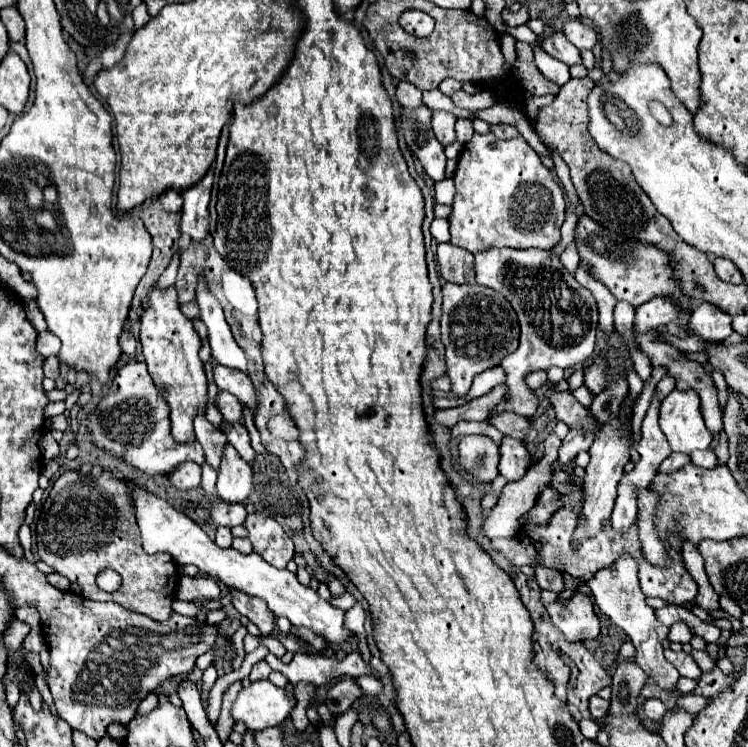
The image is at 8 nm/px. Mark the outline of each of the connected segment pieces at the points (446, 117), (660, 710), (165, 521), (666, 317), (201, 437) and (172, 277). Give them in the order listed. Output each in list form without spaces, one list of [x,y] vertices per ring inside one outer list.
[[[434,111],[434,115],[432,115],[432,131],[434,131],[436,139],[438,139],[444,147],[456,141],[454,123],[456,123],[456,117],[454,117],[452,113]]]
[[[648,699],[644,703],[644,715],[652,721],[660,721],[664,717],[664,711],[666,711],[666,705],[660,699]]]
[[[128,483],[128,485],[132,487],[132,501],[136,507],[142,549],[148,555],[170,553],[180,565],[194,563],[200,571],[208,573],[212,579],[216,579],[224,585],[236,587],[248,595],[256,595],[256,597],[264,599],[276,617],[288,617],[292,625],[304,625],[304,627],[312,629],[314,633],[322,635],[328,643],[342,643],[344,639],[352,637],[352,633],[348,629],[344,629],[344,611],[332,607],[314,589],[300,585],[294,573],[290,573],[288,569],[276,569],[276,567],[268,565],[258,553],[242,555],[232,547],[230,549],[216,547],[216,543],[190,517],[176,511],[164,499],[150,495],[144,487],[132,485],[132,483]]]
[[[656,297],[636,309],[636,319],[634,319],[634,331],[654,331],[660,325],[666,325],[670,321],[676,321],[680,315],[680,309],[676,303],[672,303],[666,297]]]
[[[198,411],[196,419],[194,419],[194,431],[196,431],[196,439],[204,447],[206,461],[214,469],[218,469],[220,467],[220,459],[222,459],[222,449],[226,445],[226,435],[204,417],[204,411]]]
[[[177,252],[176,255],[172,258],[170,265],[167,267],[166,271],[160,276],[157,281],[157,286],[160,289],[165,289],[171,285],[174,285],[177,277],[177,272],[180,264],[180,252]]]

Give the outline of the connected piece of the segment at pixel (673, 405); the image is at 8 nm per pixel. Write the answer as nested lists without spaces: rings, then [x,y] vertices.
[[[670,391],[660,407],[660,429],[672,451],[690,455],[696,449],[708,449],[712,433],[700,415],[700,397],[696,391]]]

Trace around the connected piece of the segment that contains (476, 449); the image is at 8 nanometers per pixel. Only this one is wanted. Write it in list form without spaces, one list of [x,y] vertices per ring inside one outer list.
[[[468,435],[460,441],[458,455],[458,463],[462,465],[462,469],[468,471],[474,479],[490,483],[498,477],[500,451],[492,439]]]

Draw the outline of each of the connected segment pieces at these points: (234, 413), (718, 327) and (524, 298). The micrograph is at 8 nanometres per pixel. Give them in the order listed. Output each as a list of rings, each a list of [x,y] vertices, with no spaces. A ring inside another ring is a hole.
[[[220,391],[220,395],[216,397],[216,407],[218,411],[222,413],[222,417],[226,421],[232,421],[232,423],[244,423],[242,421],[242,405],[240,401],[228,393],[228,391]]]
[[[702,303],[692,313],[692,331],[706,341],[724,341],[732,335],[732,317],[710,303]]]
[[[492,247],[488,251],[474,253],[474,257],[478,283],[502,293],[512,303],[520,321],[520,347],[502,361],[510,395],[492,411],[492,415],[498,411],[514,411],[524,417],[532,417],[538,407],[538,399],[524,383],[524,377],[530,371],[548,369],[552,365],[574,367],[592,355],[598,329],[596,301],[592,299],[592,293],[584,289],[560,263],[560,255],[552,251]]]

